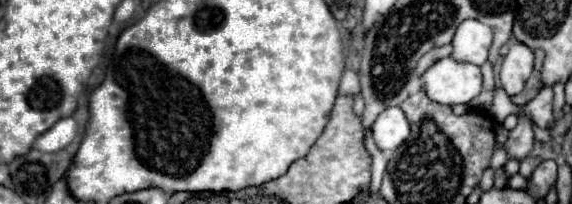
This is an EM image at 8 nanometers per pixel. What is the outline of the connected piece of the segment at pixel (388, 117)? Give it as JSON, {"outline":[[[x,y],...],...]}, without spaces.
{"outline":[[[397,106],[385,108],[373,122],[373,138],[377,148],[383,152],[393,152],[397,146],[401,146],[407,140],[409,132],[409,122],[403,110]]]}

